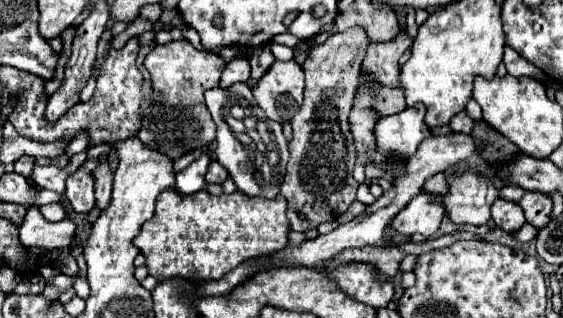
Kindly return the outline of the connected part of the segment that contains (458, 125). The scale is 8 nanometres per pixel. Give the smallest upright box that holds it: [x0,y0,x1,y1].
[450,110,474,134]

